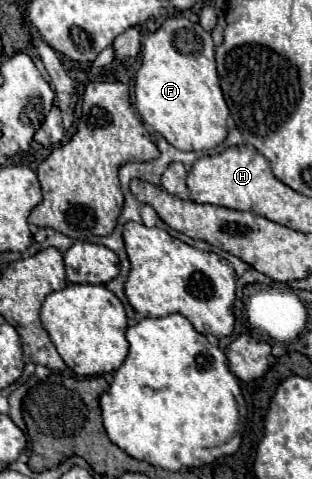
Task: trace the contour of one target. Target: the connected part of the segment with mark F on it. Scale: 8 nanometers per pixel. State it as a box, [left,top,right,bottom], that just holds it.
[134,17,230,149]

